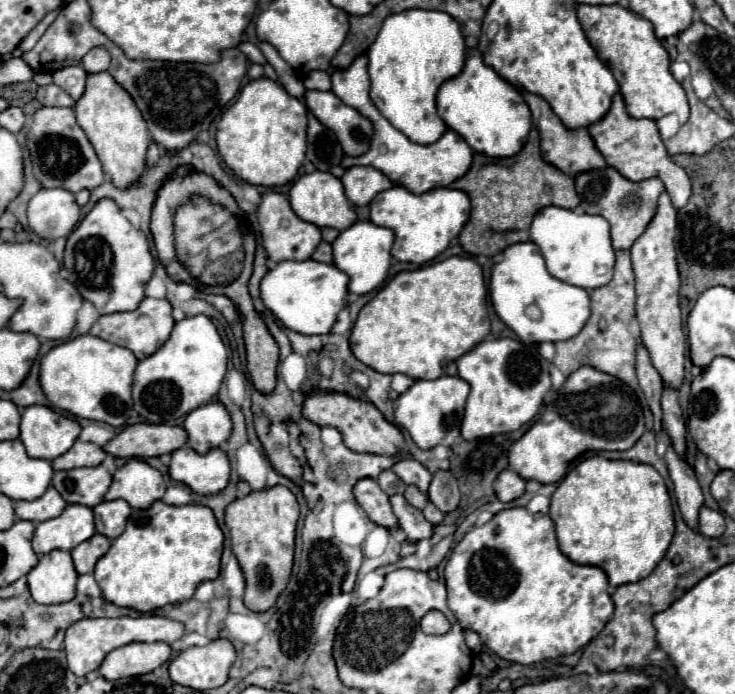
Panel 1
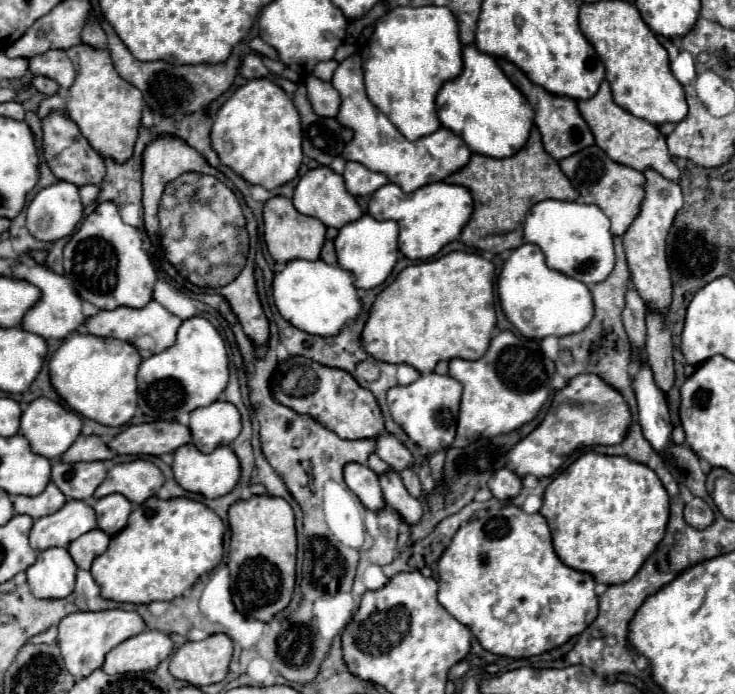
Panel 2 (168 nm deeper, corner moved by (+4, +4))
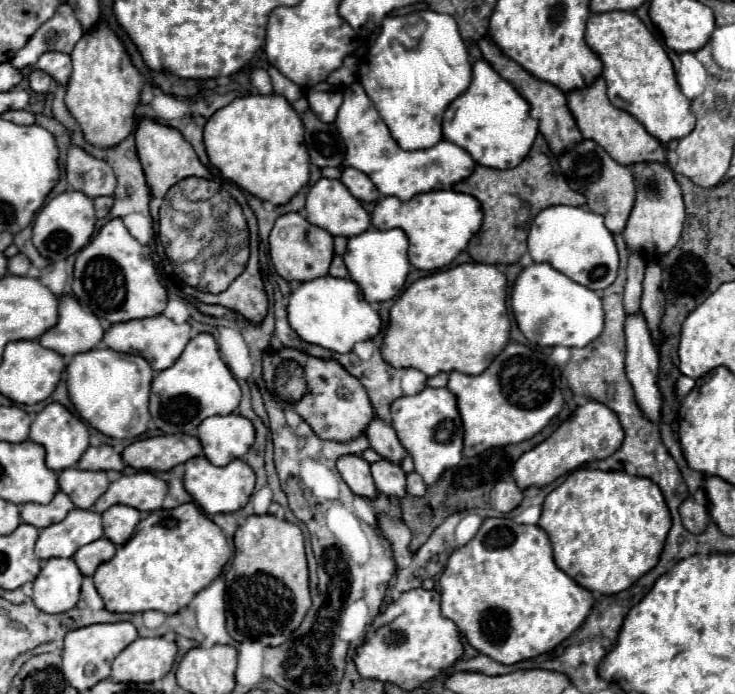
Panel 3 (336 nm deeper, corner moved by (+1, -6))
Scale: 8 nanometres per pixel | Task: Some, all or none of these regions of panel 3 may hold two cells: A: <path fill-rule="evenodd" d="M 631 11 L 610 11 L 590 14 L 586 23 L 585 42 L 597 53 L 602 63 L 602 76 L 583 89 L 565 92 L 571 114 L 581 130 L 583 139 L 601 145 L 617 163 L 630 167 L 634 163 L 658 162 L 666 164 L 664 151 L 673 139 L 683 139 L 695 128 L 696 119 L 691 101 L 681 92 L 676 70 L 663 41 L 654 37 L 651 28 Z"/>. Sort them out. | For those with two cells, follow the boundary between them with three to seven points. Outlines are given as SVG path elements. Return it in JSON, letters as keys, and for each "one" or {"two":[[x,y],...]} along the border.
{"A":{"two":[[602,75],[605,81],[608,100],[614,106],[630,113],[664,145]]}}

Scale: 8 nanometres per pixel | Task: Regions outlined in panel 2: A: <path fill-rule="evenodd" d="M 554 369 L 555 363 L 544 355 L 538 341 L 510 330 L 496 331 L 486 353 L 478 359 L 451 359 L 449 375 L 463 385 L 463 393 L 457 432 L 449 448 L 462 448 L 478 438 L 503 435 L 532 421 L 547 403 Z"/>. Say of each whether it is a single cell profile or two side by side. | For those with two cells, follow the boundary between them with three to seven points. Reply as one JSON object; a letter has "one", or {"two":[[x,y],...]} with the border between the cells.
{"A":"one"}

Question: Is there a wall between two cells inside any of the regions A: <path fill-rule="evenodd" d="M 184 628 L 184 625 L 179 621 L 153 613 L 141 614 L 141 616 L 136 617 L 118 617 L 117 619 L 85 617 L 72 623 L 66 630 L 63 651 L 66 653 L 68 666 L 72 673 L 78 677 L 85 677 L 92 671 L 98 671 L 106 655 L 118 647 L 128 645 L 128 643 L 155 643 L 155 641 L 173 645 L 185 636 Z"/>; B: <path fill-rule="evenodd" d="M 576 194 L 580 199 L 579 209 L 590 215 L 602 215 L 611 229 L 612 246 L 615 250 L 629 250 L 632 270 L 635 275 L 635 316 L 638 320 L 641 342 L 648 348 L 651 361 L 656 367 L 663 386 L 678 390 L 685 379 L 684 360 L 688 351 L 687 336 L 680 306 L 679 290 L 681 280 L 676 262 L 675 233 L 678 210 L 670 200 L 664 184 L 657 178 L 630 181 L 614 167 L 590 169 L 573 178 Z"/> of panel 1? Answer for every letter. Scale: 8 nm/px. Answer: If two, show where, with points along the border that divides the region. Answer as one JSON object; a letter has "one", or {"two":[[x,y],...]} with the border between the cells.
{"A":"one","B":{"two":[[664,189],[657,199],[655,212],[651,219],[633,241],[629,249]]}}

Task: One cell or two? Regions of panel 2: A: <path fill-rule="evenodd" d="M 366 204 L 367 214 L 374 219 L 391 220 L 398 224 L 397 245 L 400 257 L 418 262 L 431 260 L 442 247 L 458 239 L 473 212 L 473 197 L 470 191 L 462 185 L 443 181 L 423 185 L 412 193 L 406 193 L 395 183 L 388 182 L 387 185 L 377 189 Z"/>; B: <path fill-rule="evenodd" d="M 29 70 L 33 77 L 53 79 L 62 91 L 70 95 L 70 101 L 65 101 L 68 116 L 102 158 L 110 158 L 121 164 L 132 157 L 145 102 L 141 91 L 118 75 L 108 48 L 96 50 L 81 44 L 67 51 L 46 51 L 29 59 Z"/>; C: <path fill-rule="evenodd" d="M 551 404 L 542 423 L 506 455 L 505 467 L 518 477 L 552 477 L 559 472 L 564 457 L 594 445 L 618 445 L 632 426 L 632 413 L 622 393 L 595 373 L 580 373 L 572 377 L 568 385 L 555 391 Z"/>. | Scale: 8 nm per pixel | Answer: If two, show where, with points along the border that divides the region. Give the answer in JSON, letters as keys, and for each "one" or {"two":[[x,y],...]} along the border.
{"A":"one","B":{"two":[[66,51],[65,53],[76,72],[67,92]]},"C":"one"}

